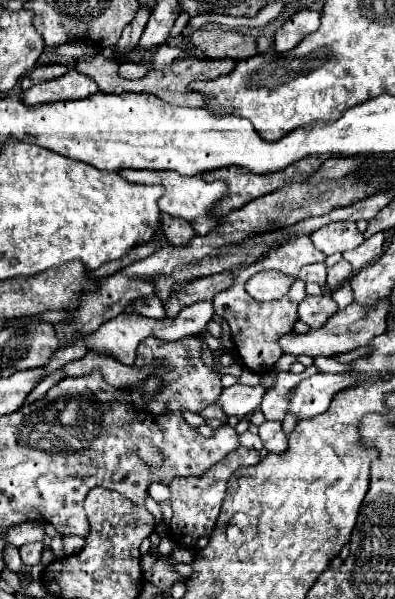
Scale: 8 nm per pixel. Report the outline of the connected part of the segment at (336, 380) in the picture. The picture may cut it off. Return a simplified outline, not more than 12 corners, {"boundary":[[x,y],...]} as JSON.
{"boundary":[[317,373],[291,397],[299,419],[321,415],[359,373]]}

